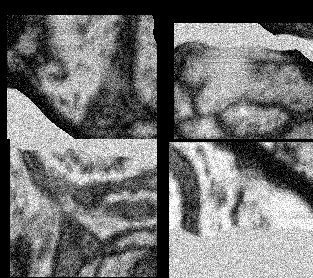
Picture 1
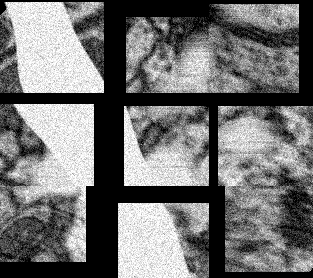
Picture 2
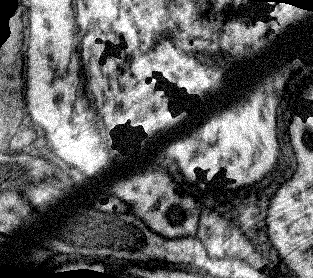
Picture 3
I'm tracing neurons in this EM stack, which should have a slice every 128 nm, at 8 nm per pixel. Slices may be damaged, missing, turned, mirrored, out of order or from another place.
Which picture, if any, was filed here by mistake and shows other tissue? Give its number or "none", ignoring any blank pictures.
none

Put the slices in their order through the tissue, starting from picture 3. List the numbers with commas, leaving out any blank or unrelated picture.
3, 2, 1

